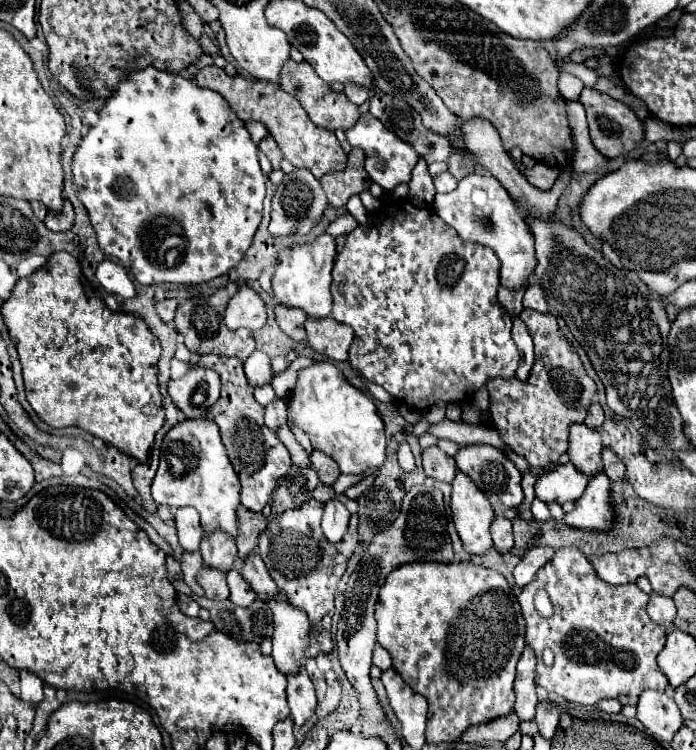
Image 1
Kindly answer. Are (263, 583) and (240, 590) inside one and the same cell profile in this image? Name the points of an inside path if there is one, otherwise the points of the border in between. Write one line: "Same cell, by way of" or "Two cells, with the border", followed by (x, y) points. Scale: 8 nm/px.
Two cells, with the border (238, 567), (241, 572), (241, 575), (250, 583), (250, 586), (253, 586), (253, 589), (258, 594)

